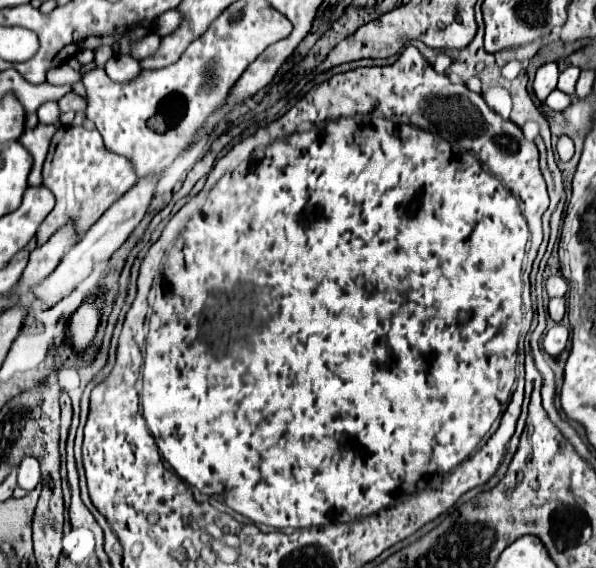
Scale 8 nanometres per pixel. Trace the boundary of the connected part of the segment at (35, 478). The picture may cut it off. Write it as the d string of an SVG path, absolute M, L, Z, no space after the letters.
M25 458L19 466L19 486L25 490L33 490L41 482L41 466L35 458Z

